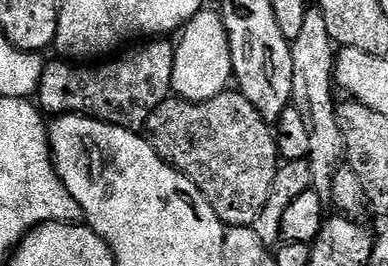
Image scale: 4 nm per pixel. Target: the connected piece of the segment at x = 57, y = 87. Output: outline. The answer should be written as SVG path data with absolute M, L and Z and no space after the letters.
M150 39L137 47L127 48L118 55L123 57L115 56L110 59L115 61L107 60L102 63L107 65L99 69L75 67L66 59L47 60L36 92L37 104L50 115L81 113L83 117L95 117L116 127L145 130L148 115L171 96L174 46L175 42L170 39Z

